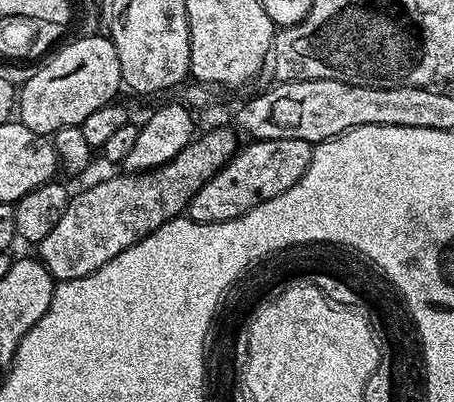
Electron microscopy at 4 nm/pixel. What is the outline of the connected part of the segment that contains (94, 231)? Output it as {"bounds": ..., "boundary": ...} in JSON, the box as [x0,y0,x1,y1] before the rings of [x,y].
{"bounds":[37,126,240,281],"boundary":[[[230,126],[228,127],[215,127],[204,135],[202,132],[192,139],[188,147],[181,149],[181,153],[173,157],[173,161],[161,165],[155,171],[118,173],[119,175],[113,176],[112,179],[103,179],[100,183],[85,188],[80,195],[72,194],[67,200],[65,213],[61,213],[61,221],[57,221],[52,231],[37,244],[37,258],[46,265],[56,281],[85,277],[101,269],[101,265],[113,261],[113,257],[129,249],[129,245],[149,237],[149,233],[153,233],[170,219],[180,218],[186,212],[197,189],[201,189],[201,185],[205,185],[205,181],[216,175],[235,156],[236,151],[240,150],[240,136]]]}

